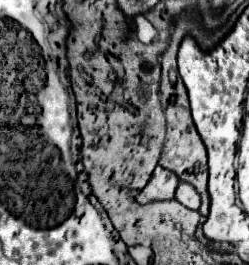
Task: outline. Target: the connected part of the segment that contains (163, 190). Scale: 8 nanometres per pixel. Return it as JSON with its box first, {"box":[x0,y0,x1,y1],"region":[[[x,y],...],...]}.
{"box":[136,166,178,204],"region":[[[156,166],[146,188],[136,196],[136,200],[140,204],[148,204],[154,200],[170,200],[170,198],[174,198],[176,186],[178,186],[178,176],[174,176],[174,172],[162,168],[162,166]]]}

